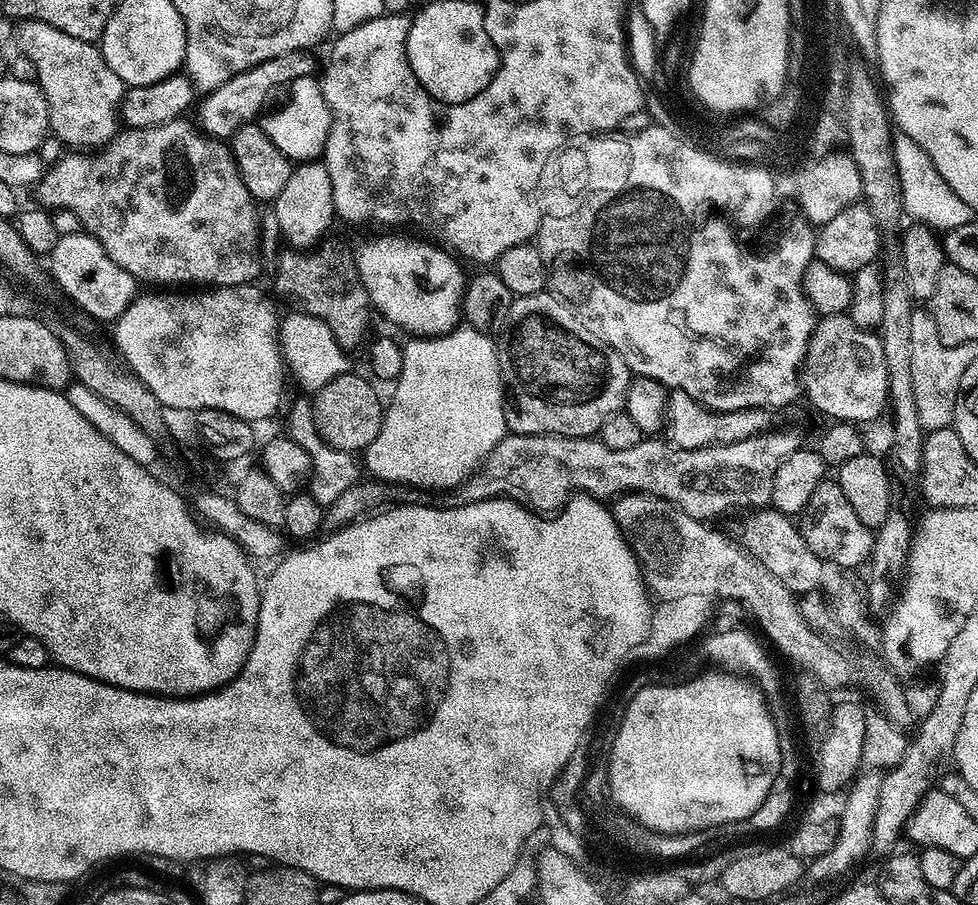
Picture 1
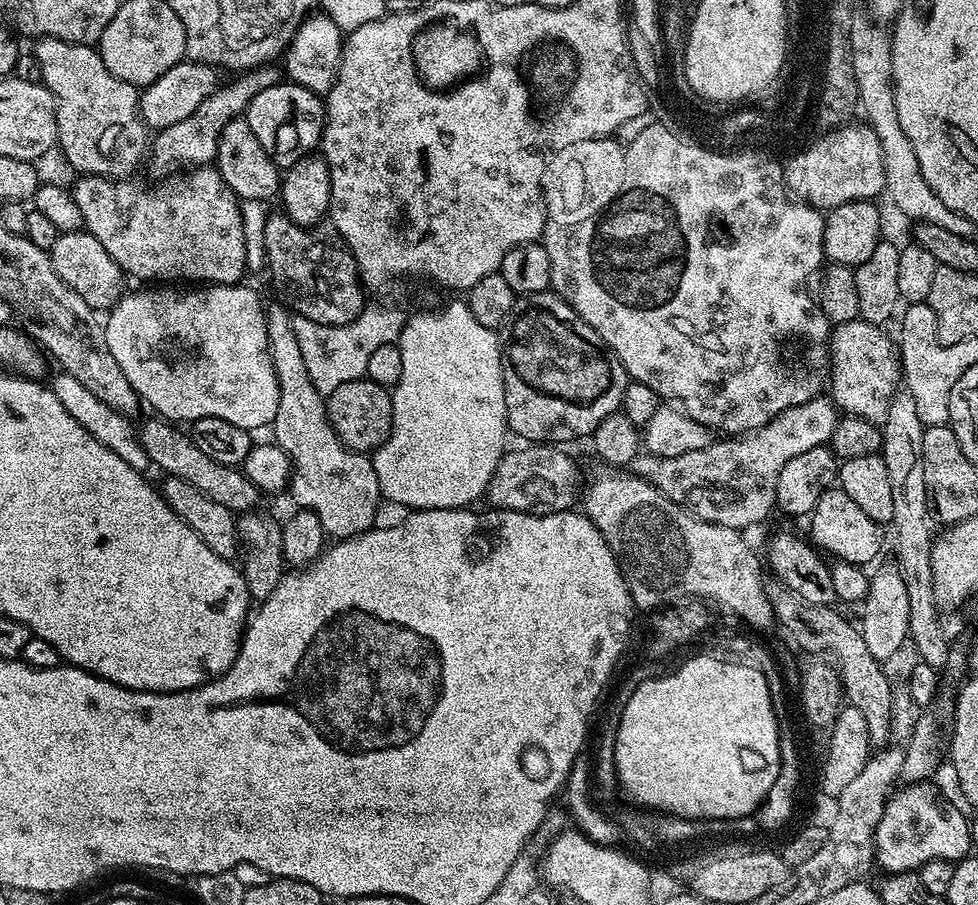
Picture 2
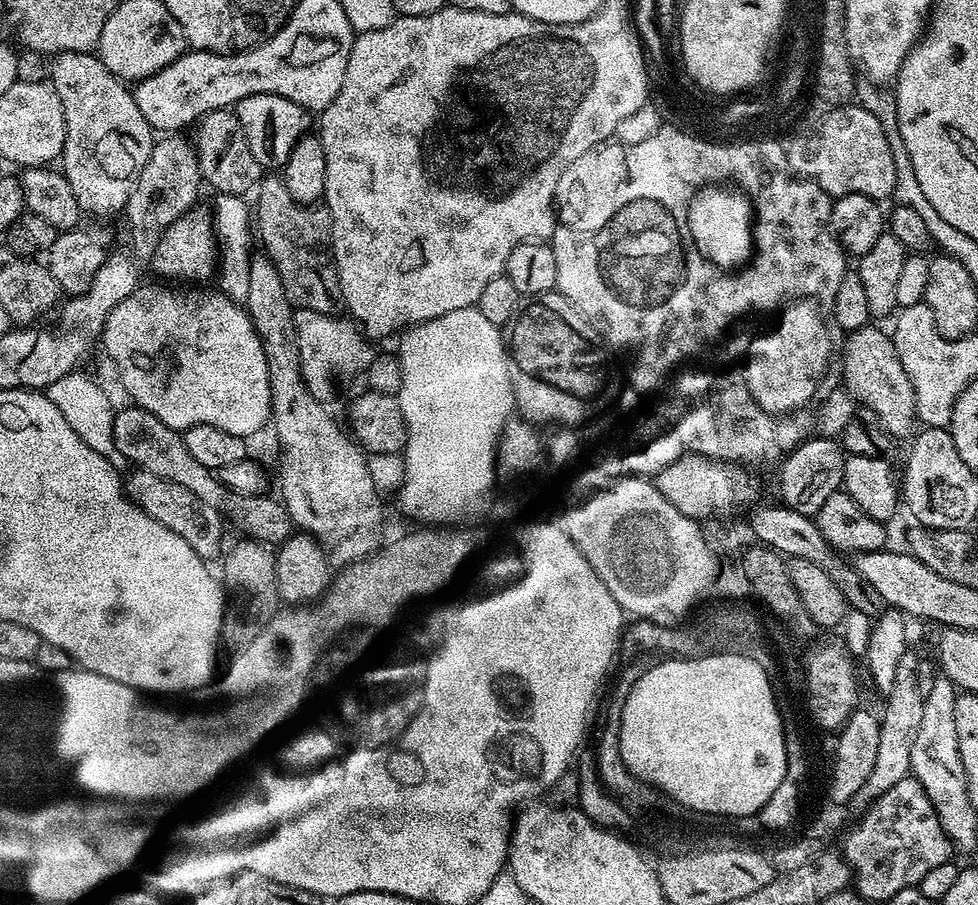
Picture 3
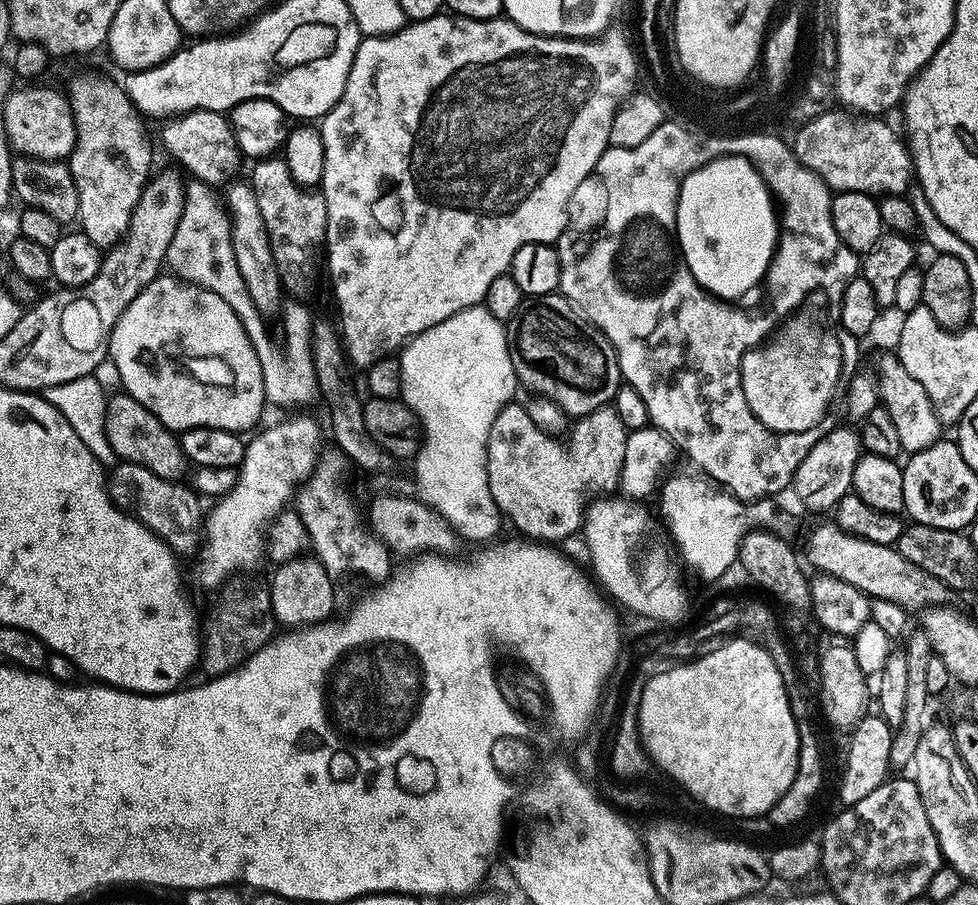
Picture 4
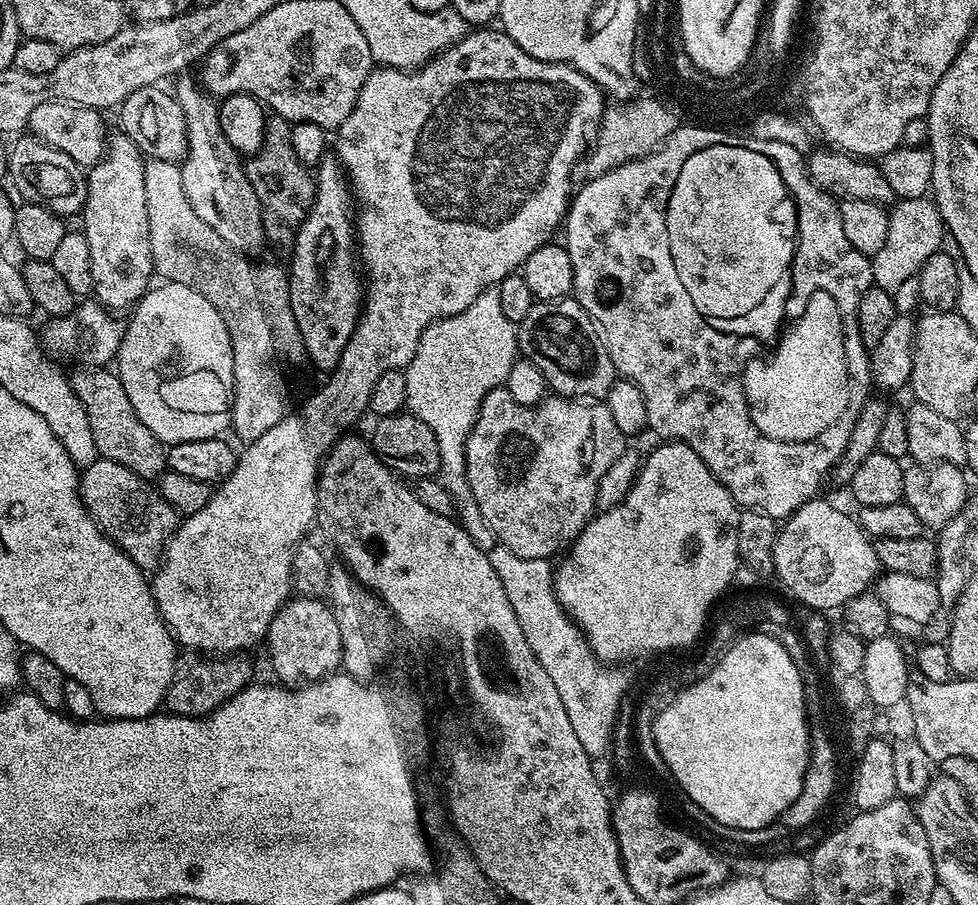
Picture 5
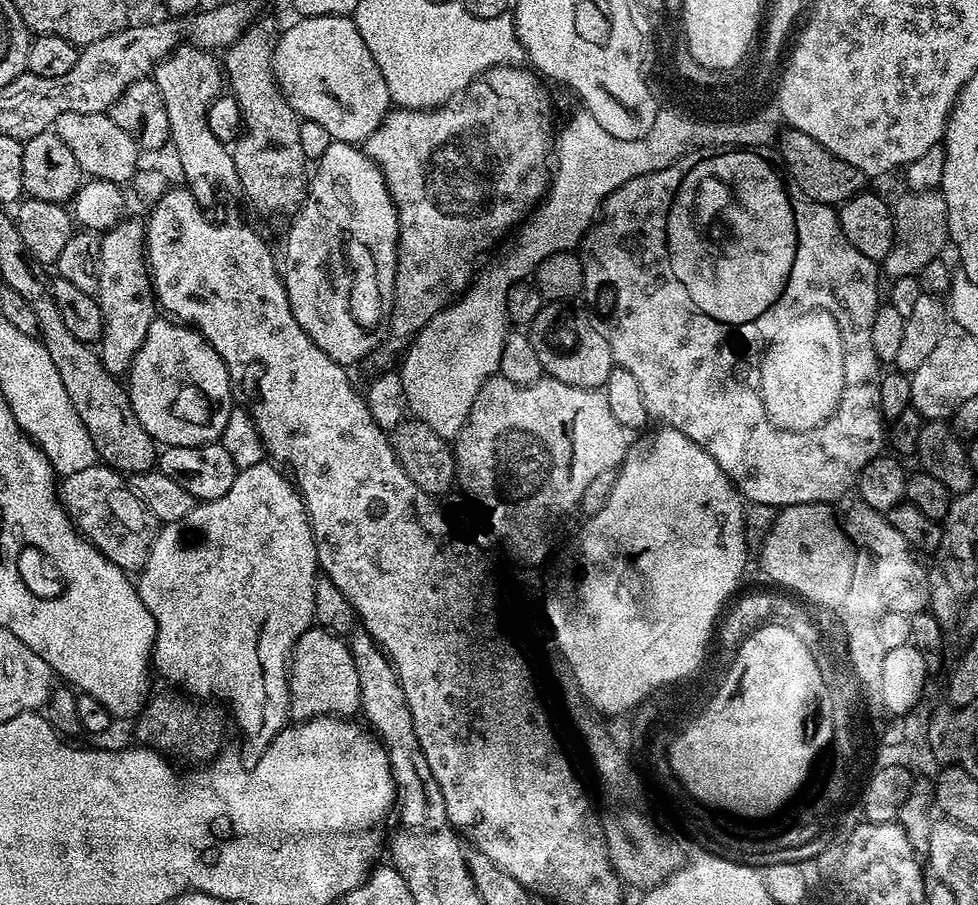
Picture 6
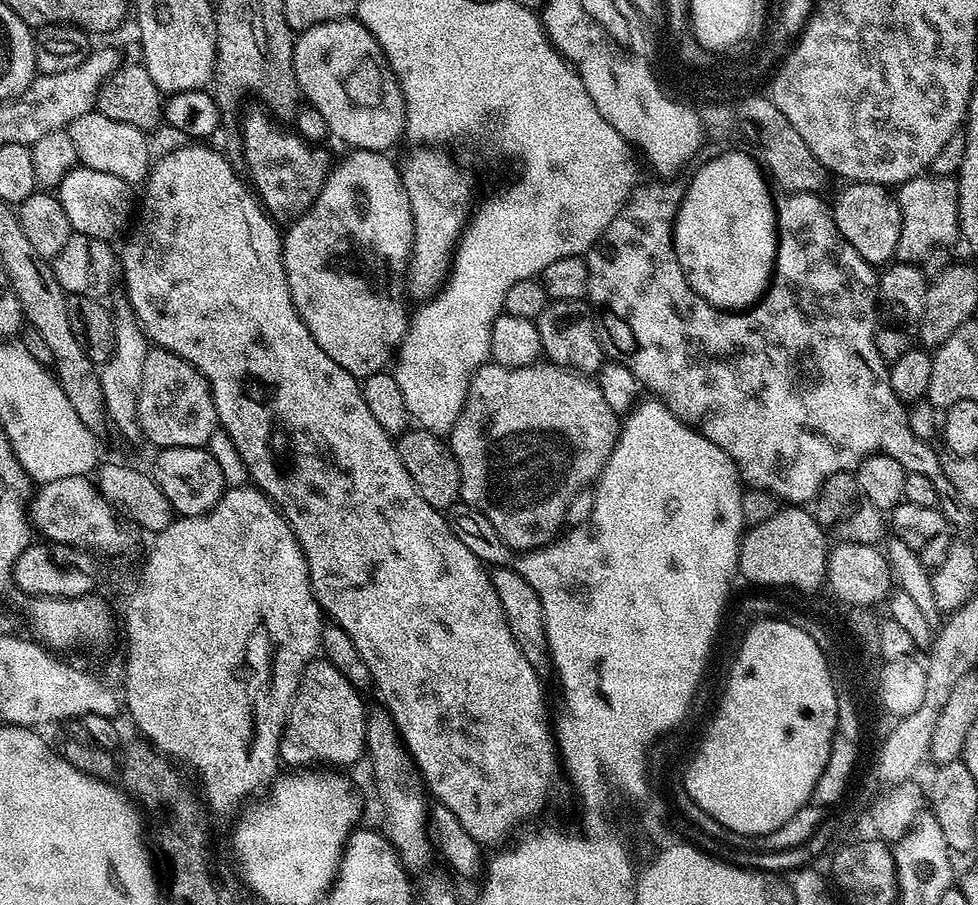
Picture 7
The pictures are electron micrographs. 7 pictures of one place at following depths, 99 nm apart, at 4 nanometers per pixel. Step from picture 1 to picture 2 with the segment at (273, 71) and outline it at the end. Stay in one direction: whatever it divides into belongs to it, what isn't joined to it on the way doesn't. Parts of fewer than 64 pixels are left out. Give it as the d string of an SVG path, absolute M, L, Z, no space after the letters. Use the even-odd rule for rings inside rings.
M256 70L248 74L240 74L237 80L232 80L228 85L217 87L216 91L206 97L202 102L202 106L198 106L198 110L194 110L194 114L190 114L190 118L182 118L182 122L174 122L174 126L166 126L159 129L155 133L154 139L150 144L150 159L147 161L148 170L156 180L164 180L167 176L172 176L175 172L183 173L185 171L184 164L187 166L208 166L216 159L216 141L221 130L226 127L232 120L243 117L248 111L248 103L252 101L255 93L259 92L261 88L273 83L274 76L270 73L264 72L268 70Z

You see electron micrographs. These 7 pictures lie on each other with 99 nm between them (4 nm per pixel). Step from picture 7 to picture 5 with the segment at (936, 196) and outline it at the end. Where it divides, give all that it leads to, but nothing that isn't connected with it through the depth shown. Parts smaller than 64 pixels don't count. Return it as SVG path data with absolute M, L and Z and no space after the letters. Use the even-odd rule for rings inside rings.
M931 198L897 199L895 203L891 205L888 213L886 246L882 246L882 250L878 250L878 254L871 257L873 285L895 294L898 290L898 286L902 286L902 282L906 282L906 278L910 278L919 273L920 267L924 265L926 258L930 258L930 254L941 251L945 240L946 229L944 227L944 220L940 216L940 211L936 209L935 200Z

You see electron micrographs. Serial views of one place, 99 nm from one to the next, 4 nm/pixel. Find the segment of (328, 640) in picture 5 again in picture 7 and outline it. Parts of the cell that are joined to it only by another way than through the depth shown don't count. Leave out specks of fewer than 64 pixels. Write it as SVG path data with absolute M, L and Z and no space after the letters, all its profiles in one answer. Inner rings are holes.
M314 658L304 667L304 673L302 674L302 678L300 679L300 685L298 686L298 690L296 691L296 696L292 700L292 705L290 706L290 710L288 711L288 720L284 723L284 735L280 738L280 754L279 759L281 761L284 760L289 764L289 769L292 770L304 770L309 766L344 766L340 764L356 764L361 758L365 755L366 749L365 744L367 742L366 732L367 732L367 722L368 716L366 715L366 711L364 712L364 700L361 693L353 687L351 682L349 682L342 673L339 672L338 669L334 667L328 660L325 658Z

